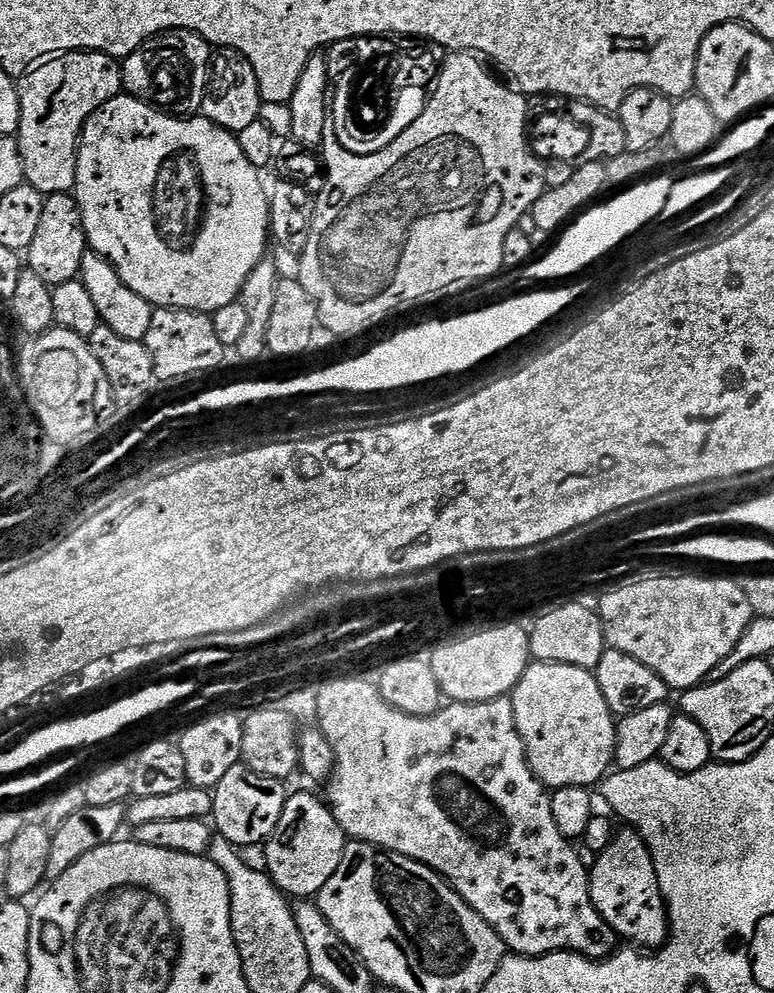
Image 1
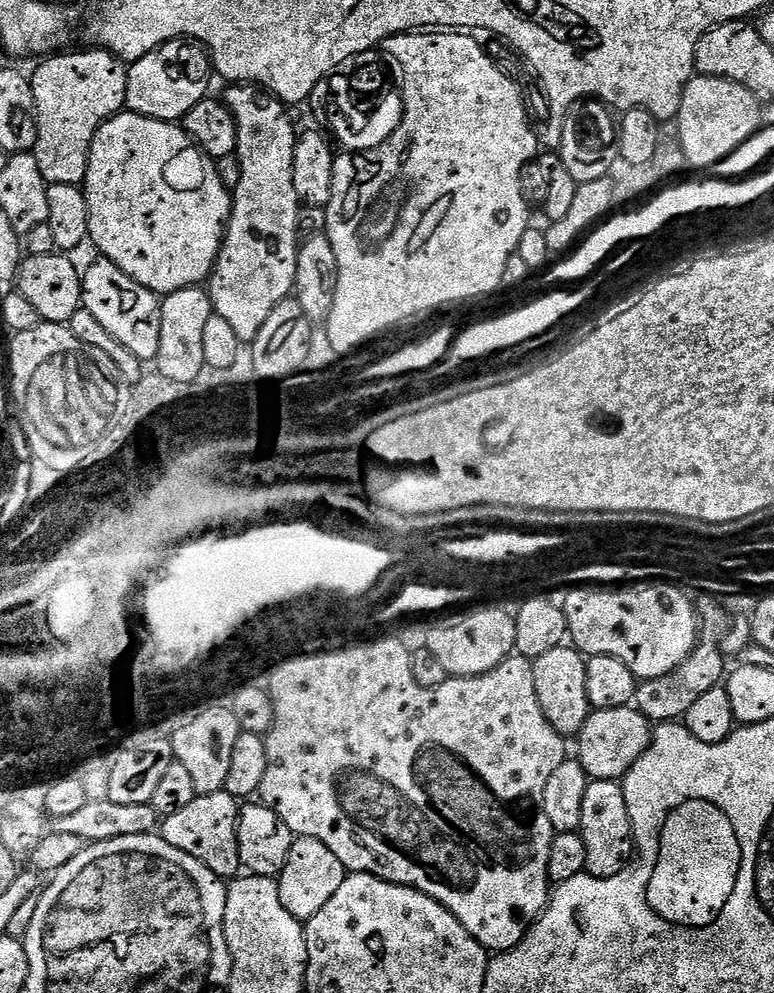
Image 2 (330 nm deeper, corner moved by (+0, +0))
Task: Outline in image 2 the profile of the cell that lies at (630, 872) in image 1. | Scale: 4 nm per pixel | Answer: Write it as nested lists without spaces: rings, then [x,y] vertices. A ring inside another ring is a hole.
[[[592,780],[586,790],[586,798],[582,798],[582,818],[579,834],[582,842],[586,842],[586,872],[589,876],[597,876],[605,880],[616,876],[629,867],[634,856],[634,837],[632,834],[632,819],[626,806],[624,789],[614,780]]]

